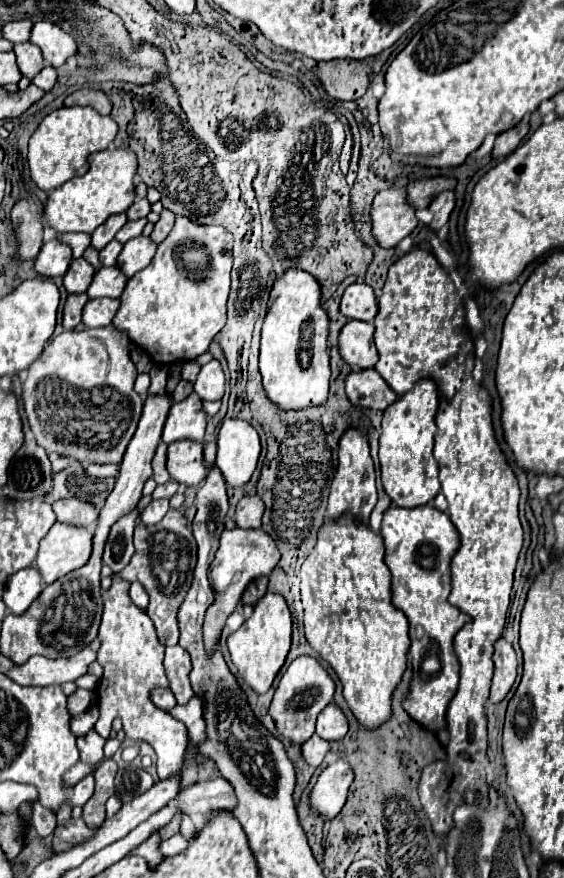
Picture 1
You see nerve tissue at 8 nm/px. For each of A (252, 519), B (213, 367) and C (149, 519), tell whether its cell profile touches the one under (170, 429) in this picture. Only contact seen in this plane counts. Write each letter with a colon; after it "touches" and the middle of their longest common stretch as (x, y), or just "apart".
A: apart
B: touches (198, 396)
C: apart

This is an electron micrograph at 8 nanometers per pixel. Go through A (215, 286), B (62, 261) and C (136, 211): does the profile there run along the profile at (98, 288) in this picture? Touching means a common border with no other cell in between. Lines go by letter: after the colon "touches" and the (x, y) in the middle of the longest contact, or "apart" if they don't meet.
A: touches (123, 288)
B: apart
C: apart

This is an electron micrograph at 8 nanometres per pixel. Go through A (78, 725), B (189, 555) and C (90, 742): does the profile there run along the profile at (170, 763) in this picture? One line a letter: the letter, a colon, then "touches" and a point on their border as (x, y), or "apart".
A: touches (98, 713)
B: touches (155, 628)
C: touches (99, 733)

